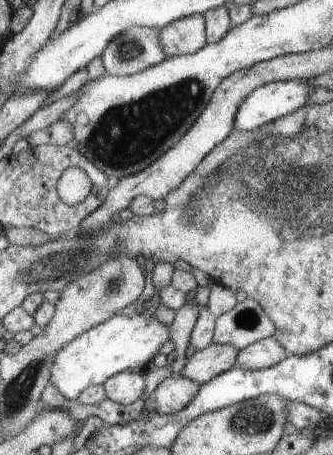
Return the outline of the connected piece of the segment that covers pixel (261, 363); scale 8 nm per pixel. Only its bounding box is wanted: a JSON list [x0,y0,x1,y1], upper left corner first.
[236,338,288,370]

